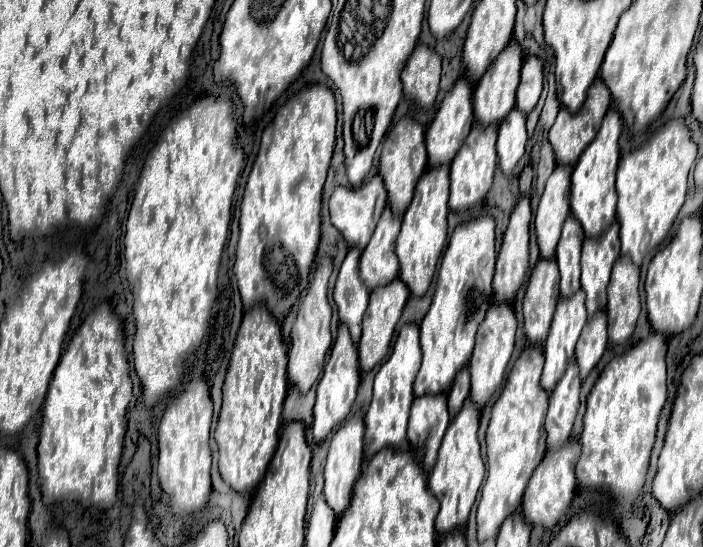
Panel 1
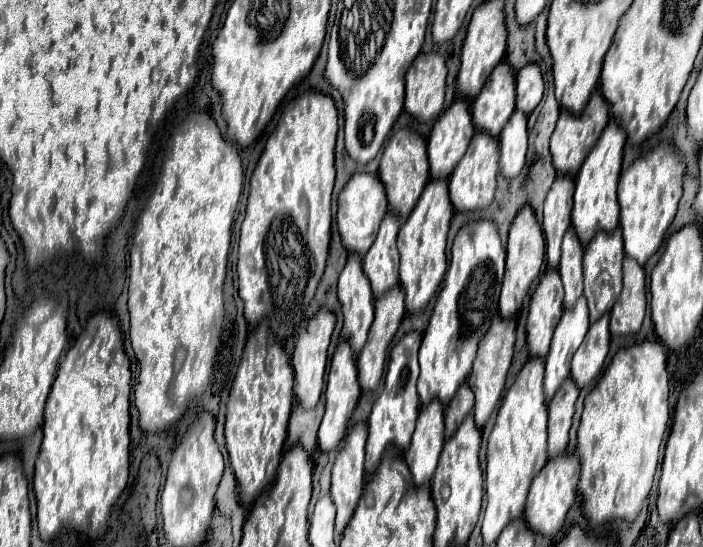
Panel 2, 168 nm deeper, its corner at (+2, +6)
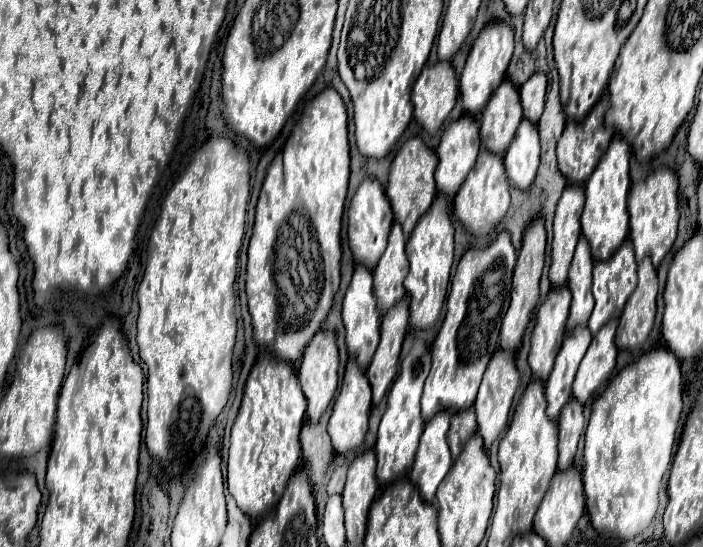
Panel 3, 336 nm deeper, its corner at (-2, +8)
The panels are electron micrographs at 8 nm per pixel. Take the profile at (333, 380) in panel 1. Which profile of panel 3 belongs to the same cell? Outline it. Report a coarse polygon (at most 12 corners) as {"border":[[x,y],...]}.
{"border":[[350,356],[328,434],[338,454],[368,430],[370,384]]}

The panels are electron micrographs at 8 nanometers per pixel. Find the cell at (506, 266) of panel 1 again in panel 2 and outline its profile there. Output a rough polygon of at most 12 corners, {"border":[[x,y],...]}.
{"border":[[524,206],[508,236],[500,318],[518,314],[544,262],[544,234]]}

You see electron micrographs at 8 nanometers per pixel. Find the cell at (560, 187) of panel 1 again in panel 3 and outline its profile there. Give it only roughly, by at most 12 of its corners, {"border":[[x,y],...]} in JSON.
{"border":[[568,184],[554,216],[552,286],[566,284],[584,186]]}

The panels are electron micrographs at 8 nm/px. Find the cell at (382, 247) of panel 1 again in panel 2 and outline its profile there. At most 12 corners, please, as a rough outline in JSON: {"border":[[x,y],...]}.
{"border":[[388,212],[364,256],[374,298],[398,286],[396,236],[400,220]]}

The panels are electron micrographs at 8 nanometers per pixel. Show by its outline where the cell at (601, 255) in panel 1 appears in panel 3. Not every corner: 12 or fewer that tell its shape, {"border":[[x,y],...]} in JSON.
{"border":[[630,240],[594,262],[594,336],[636,288]]}

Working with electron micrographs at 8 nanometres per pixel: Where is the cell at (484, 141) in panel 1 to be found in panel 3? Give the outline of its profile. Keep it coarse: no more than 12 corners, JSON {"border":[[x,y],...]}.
{"border":[[480,148],[454,196],[472,234],[504,218],[510,192],[504,156]]}

